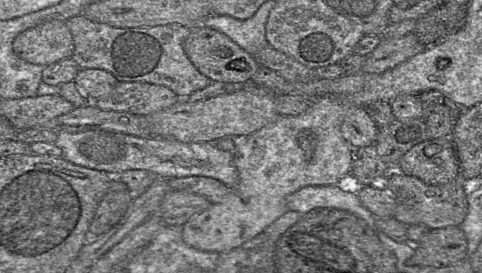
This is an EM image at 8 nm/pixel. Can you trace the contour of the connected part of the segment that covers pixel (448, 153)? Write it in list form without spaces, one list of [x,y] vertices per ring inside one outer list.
[[[435,138],[414,145],[402,156],[396,171],[441,185],[460,176],[460,163],[451,139]]]

